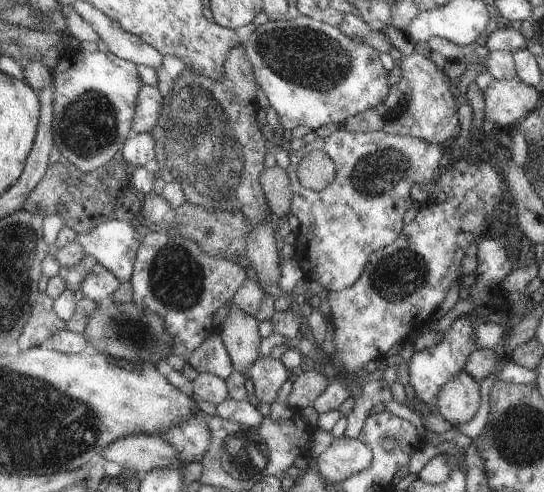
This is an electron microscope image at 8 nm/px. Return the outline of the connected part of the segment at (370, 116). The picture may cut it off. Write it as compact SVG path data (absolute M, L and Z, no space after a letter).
M416 51L404 57L400 65L403 68L402 79L393 86L386 101L351 117L341 128L347 131L385 131L409 135L442 145L454 141L460 126L457 111L463 99L451 93L446 69L439 68L431 58Z

